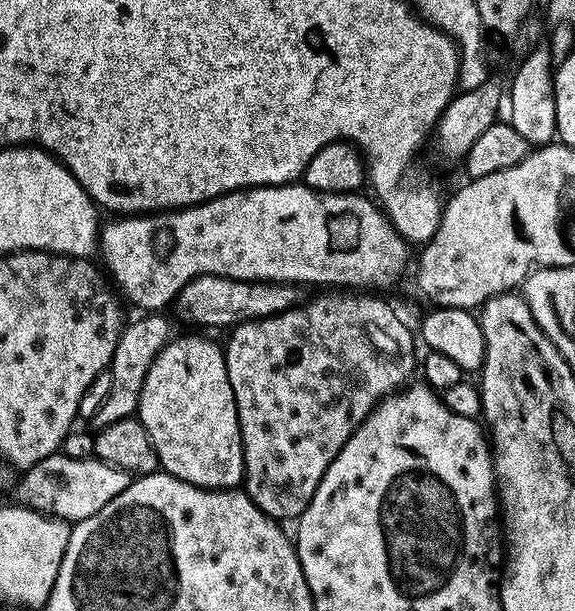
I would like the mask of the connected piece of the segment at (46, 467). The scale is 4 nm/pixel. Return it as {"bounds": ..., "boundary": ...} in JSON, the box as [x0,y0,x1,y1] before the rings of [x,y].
{"bounds":[16,452,132,524],"boundary":[[[60,452],[50,454],[23,474],[26,475],[19,477],[16,482],[17,501],[29,510],[39,510],[51,518],[60,518],[71,524],[83,522],[88,516],[96,516],[96,512],[100,512],[108,500],[120,496],[120,492],[124,492],[132,480],[125,470],[117,470],[115,466],[109,466],[96,457],[72,460]]]}

